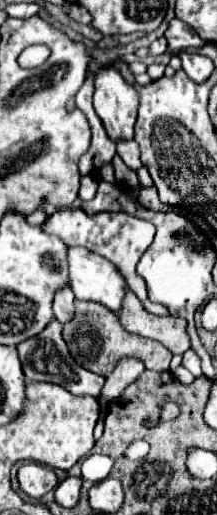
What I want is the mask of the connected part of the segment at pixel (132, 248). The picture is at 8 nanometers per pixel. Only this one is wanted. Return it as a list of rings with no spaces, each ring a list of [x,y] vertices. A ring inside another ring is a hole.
[[[57,208],[57,210],[53,210],[53,214],[43,224],[43,230],[47,234],[59,236],[69,246],[83,246],[83,248],[87,248],[95,254],[101,254],[103,258],[109,258],[125,274],[125,280],[129,282],[129,288],[143,302],[145,310],[149,310],[153,314],[159,314],[159,316],[169,316],[169,310],[163,304],[153,304],[153,302],[147,300],[145,282],[135,272],[135,266],[137,266],[139,258],[143,256],[143,252],[147,250],[147,246],[155,238],[155,226],[151,222],[141,220],[133,214],[125,214],[125,212],[101,212],[101,214],[89,216],[81,208]]]

